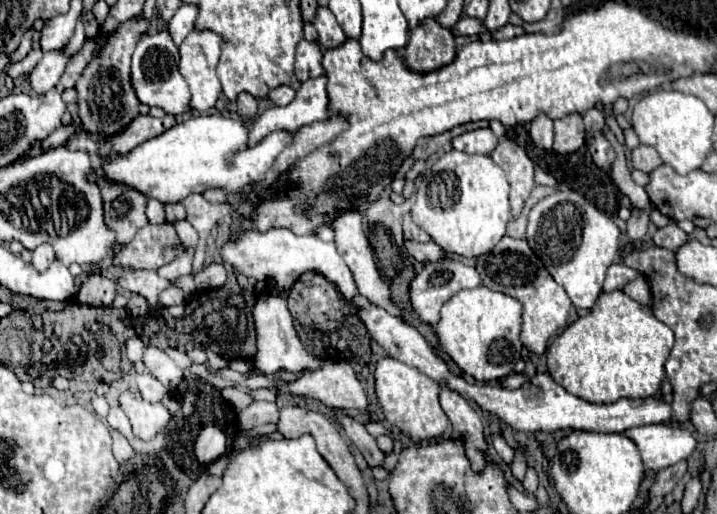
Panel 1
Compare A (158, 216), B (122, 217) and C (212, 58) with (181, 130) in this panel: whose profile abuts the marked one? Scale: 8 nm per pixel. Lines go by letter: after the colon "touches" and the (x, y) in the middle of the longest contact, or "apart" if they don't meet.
A: touches (158, 200)
B: touches (125, 185)
C: touches (205, 113)

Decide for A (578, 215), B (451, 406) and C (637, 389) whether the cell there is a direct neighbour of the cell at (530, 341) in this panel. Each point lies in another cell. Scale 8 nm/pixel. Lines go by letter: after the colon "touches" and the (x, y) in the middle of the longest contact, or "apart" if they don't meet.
A: touches (548, 271)
B: apart
C: touches (553, 337)

